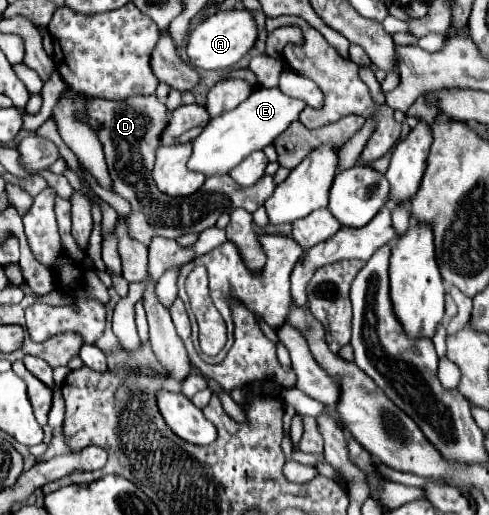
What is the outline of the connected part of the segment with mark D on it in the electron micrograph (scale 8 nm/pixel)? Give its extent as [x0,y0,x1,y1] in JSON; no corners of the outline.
[84,95,274,245]

